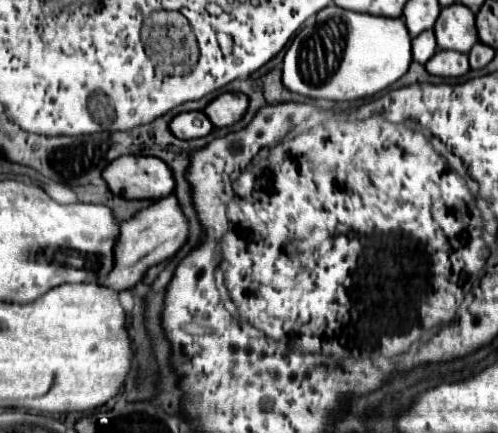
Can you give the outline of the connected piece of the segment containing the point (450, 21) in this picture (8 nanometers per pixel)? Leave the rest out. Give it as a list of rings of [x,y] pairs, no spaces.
[[[453,3],[451,7],[443,7],[439,19],[435,21],[433,31],[439,49],[469,53],[471,47],[479,41],[475,31],[475,15],[463,3]]]

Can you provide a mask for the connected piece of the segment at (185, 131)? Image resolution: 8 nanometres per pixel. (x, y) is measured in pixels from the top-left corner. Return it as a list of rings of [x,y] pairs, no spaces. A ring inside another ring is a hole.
[[[203,111],[179,113],[169,123],[169,131],[177,139],[197,139],[197,137],[205,137],[211,129],[213,129],[213,125],[211,125],[211,121],[207,119],[207,115]]]

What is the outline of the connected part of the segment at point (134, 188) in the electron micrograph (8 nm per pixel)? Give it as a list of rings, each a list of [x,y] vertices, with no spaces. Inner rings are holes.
[[[123,155],[103,169],[103,179],[113,195],[125,199],[163,199],[171,195],[175,181],[171,169],[155,157]]]

